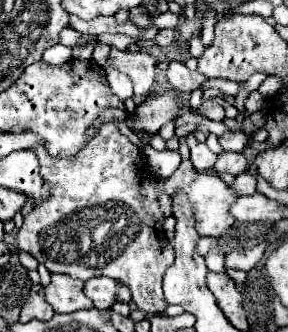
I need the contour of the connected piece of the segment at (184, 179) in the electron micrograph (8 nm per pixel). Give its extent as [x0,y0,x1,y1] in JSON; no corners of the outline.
[17,121,237,313]

